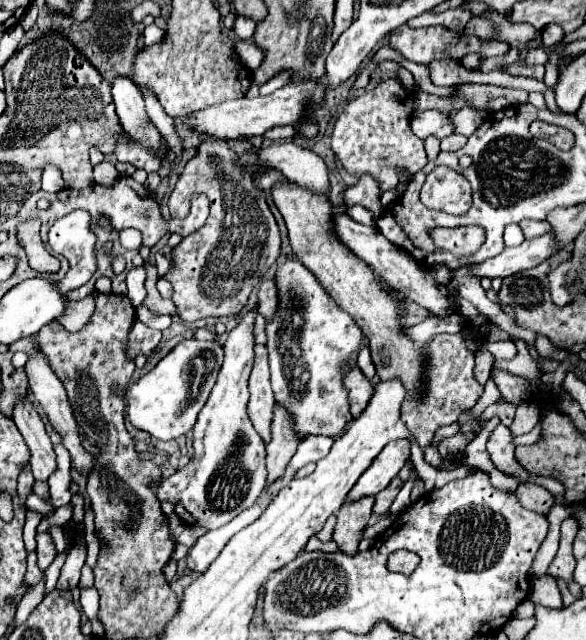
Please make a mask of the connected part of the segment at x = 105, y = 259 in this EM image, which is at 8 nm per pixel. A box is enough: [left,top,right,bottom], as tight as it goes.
[25,176,209,300]

